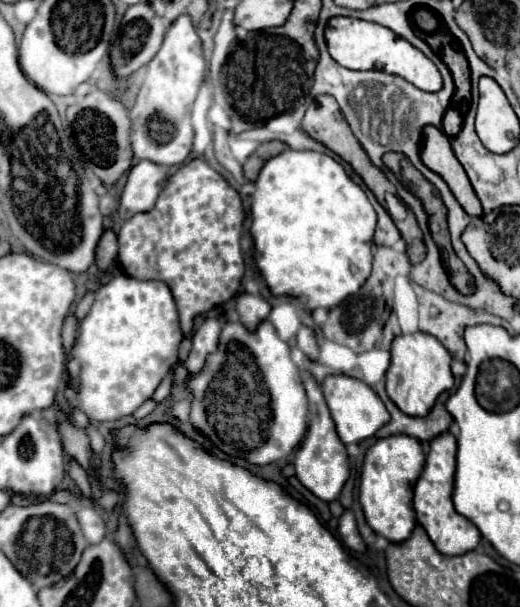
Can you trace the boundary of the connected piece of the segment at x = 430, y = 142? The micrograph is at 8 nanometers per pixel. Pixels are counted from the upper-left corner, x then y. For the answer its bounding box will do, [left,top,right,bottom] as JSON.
[422,126,484,218]

